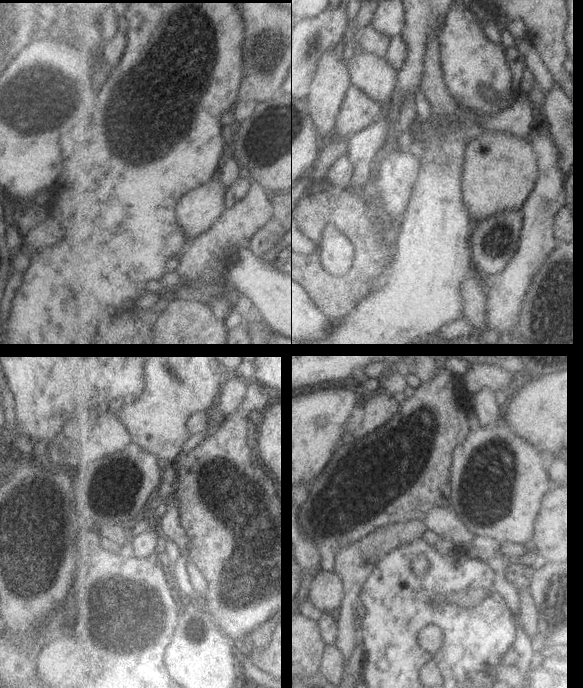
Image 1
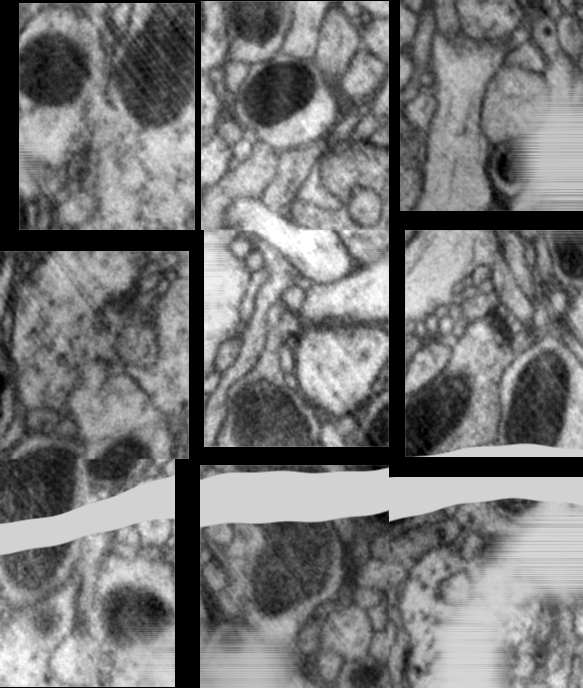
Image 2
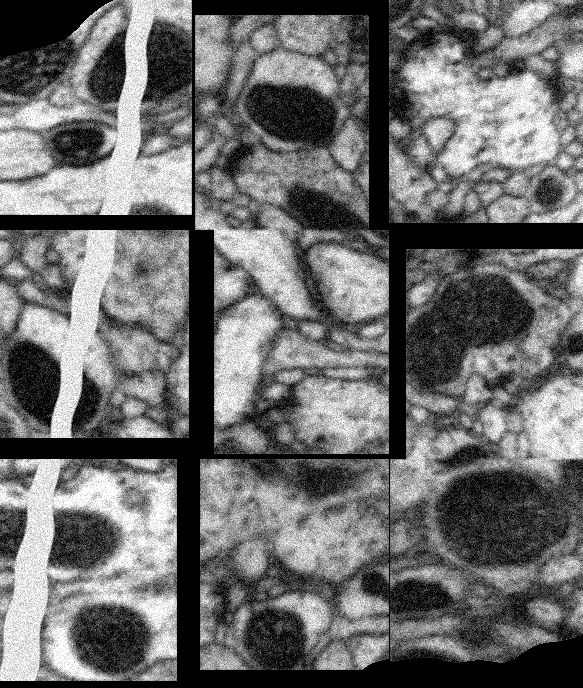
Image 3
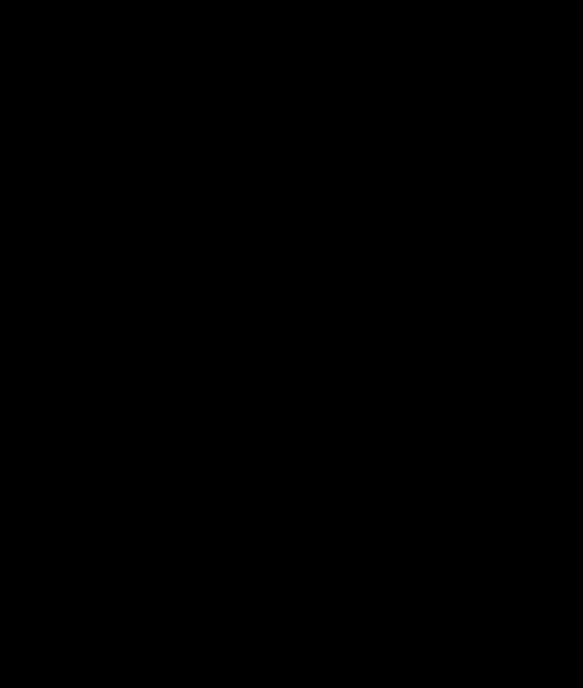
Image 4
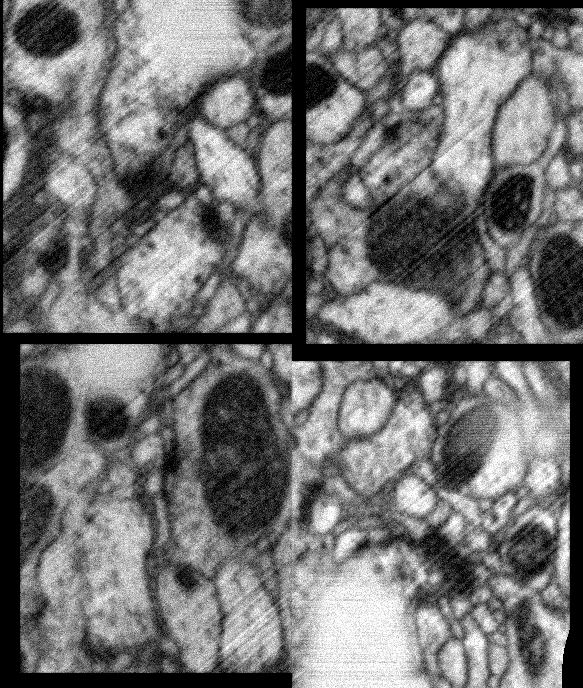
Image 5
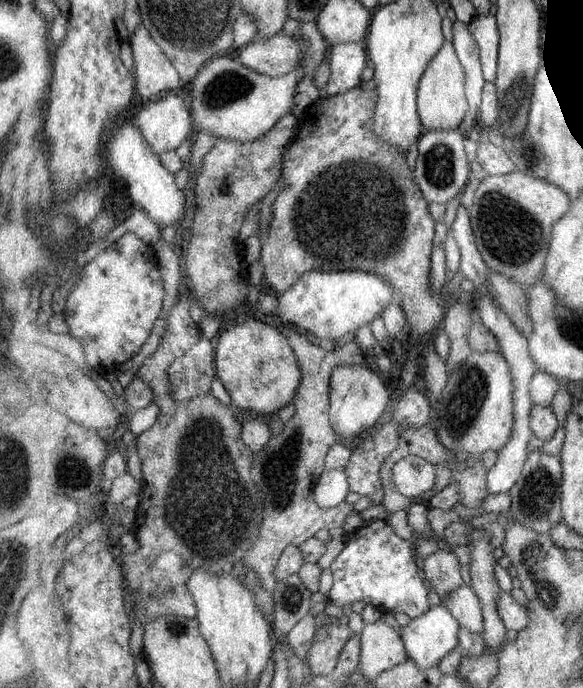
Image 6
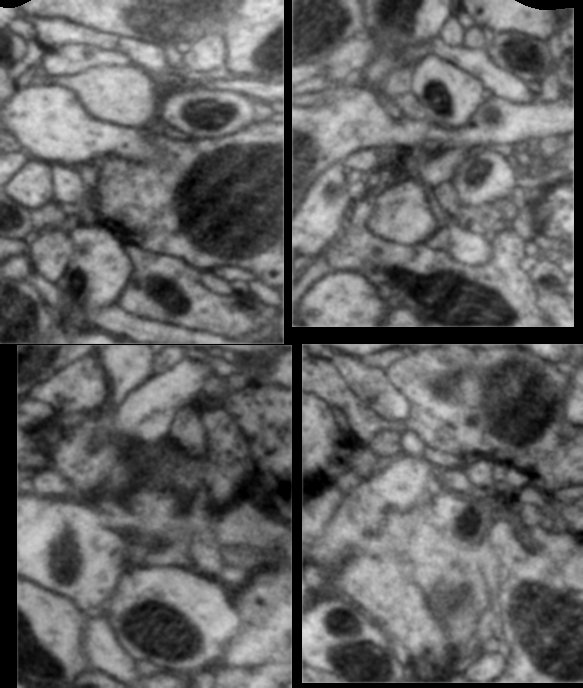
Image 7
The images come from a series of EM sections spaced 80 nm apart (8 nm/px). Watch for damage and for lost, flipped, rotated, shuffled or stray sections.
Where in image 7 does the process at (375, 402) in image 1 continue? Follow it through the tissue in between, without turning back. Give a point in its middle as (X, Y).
(402, 211)

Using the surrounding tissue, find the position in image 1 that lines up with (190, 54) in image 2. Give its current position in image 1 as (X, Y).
(185, 91)

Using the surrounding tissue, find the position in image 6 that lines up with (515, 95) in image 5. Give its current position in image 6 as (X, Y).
(431, 67)

